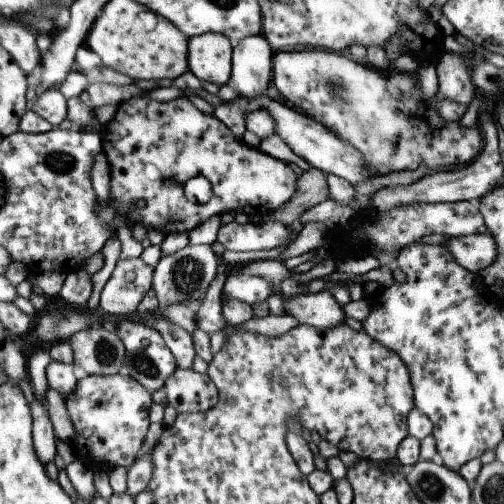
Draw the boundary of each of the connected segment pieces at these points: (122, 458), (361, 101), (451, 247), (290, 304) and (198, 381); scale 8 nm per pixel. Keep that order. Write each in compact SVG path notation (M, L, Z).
M125 371L114 375L87 375L78 381L75 392L65 396L65 404L81 438L83 456L91 461L129 469L137 460L149 432L151 392Z
M301 50L301 78L299 51L276 53L273 81L287 104L349 142L367 162L367 174L371 177L394 170L415 170L419 164L433 172L441 166L465 166L482 149L482 136L475 125L447 124L435 112L439 100L468 104L478 93L473 80L469 80L467 64L469 54L459 56L440 51L436 65L437 92L428 99L421 97L419 84L407 72L357 64L323 50Z
M487 233L448 237L443 242L443 248L447 248L451 258L471 274L491 266L491 262L495 262L497 258L495 242L491 234Z
M327 291L293 296L284 300L286 312L299 320L299 324L307 324L319 328L333 328L343 324L345 314L343 308Z
M178 368L169 378L167 378L166 396L168 406L172 406L177 413L197 413L207 412L215 408L219 402L218 386L209 376L209 373L199 373L191 369Z

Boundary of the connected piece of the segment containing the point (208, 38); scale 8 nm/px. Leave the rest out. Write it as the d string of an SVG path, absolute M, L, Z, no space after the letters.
M205 33L190 39L190 72L219 87L233 76L234 45L221 33Z

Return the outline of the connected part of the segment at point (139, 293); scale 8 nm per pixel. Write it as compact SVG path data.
M140 257L116 261L99 305L108 314L134 318L154 283L154 268Z

